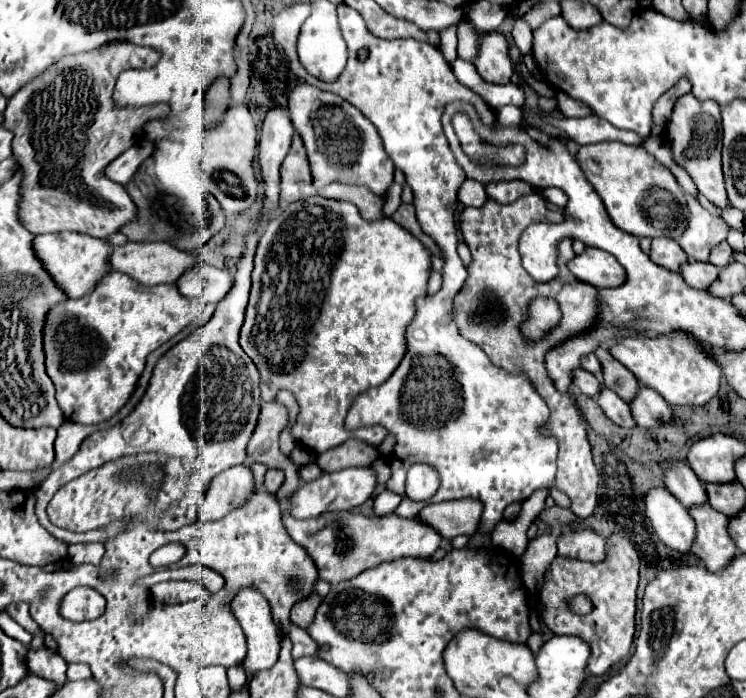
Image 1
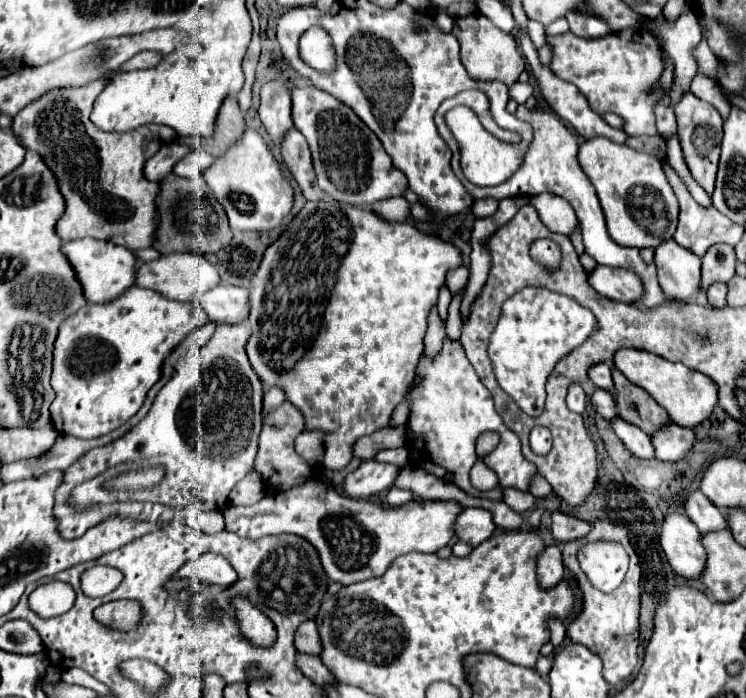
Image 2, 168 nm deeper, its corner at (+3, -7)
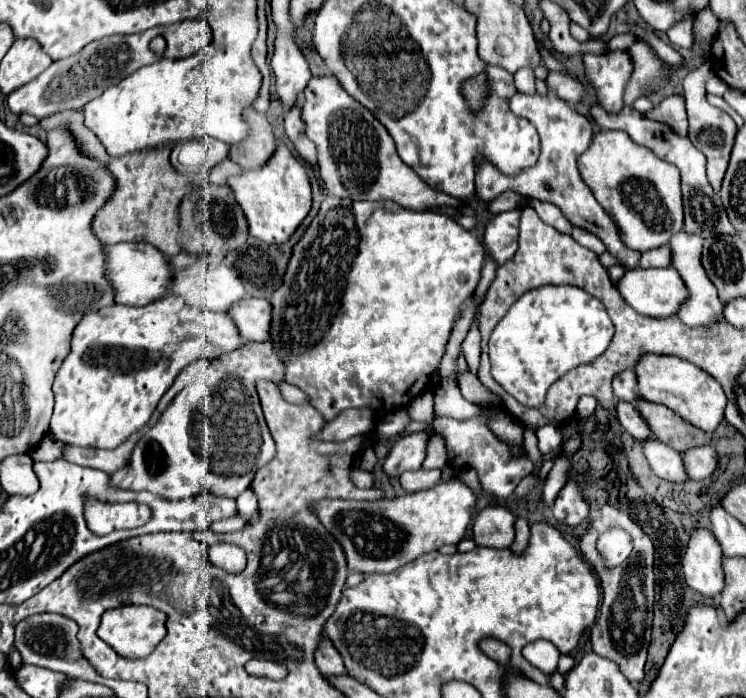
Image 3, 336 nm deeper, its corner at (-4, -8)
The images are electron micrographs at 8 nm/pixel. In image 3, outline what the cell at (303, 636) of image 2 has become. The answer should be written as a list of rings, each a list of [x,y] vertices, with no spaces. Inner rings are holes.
[[[322,636],[322,640],[318,642],[318,648],[316,648],[314,656],[316,656],[316,666],[320,668],[320,672],[324,676],[346,674],[346,668],[342,664],[342,656],[338,654],[334,644],[326,636]]]

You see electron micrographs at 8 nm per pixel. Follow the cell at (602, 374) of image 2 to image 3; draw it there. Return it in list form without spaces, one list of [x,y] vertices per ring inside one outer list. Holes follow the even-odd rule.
[[[634,370],[618,372],[616,378],[612,378],[612,390],[614,390],[614,396],[618,396],[620,400],[634,402],[634,398],[636,398],[636,374],[634,374]]]

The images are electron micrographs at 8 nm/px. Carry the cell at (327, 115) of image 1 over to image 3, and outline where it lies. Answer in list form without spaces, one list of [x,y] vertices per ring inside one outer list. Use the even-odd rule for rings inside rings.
[[[314,76],[306,90],[302,100],[302,122],[306,126],[306,136],[316,144],[318,148],[318,166],[320,176],[328,188],[328,192],[336,198],[350,198],[350,200],[392,200],[400,204],[406,210],[426,210],[432,206],[458,206],[462,204],[456,198],[450,198],[444,192],[436,192],[430,188],[410,166],[406,166],[394,146],[394,140],[388,136],[386,128],[356,100],[352,100],[344,90],[340,90],[340,84],[334,76]]]

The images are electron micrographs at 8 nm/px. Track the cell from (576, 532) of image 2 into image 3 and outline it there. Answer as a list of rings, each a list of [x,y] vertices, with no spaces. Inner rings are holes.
[[[572,482],[560,490],[560,494],[552,506],[552,512],[554,512],[554,518],[566,526],[578,526],[590,516],[588,504],[586,504],[582,492]]]

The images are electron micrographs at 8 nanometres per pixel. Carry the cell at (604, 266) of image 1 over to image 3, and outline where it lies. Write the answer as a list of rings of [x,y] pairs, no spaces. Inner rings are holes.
[[[634,268],[626,270],[626,274],[616,284],[620,296],[624,302],[628,302],[636,312],[652,318],[664,318],[678,312],[678,306],[686,298],[684,282],[680,280],[680,274],[672,272],[672,268]]]

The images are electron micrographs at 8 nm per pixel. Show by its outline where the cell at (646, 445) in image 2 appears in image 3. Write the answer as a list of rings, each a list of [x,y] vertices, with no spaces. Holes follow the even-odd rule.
[[[646,438],[640,444],[644,448],[644,456],[650,462],[654,474],[672,482],[684,482],[688,478],[680,452],[668,448],[664,442],[656,438]]]

